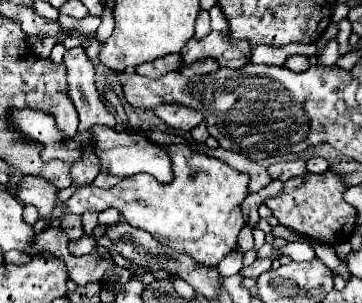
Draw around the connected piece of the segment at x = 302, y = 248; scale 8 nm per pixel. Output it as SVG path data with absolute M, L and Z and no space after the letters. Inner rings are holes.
M289 242L279 250L279 254L289 256L291 260L297 262L311 261L315 258L315 250L307 242Z

